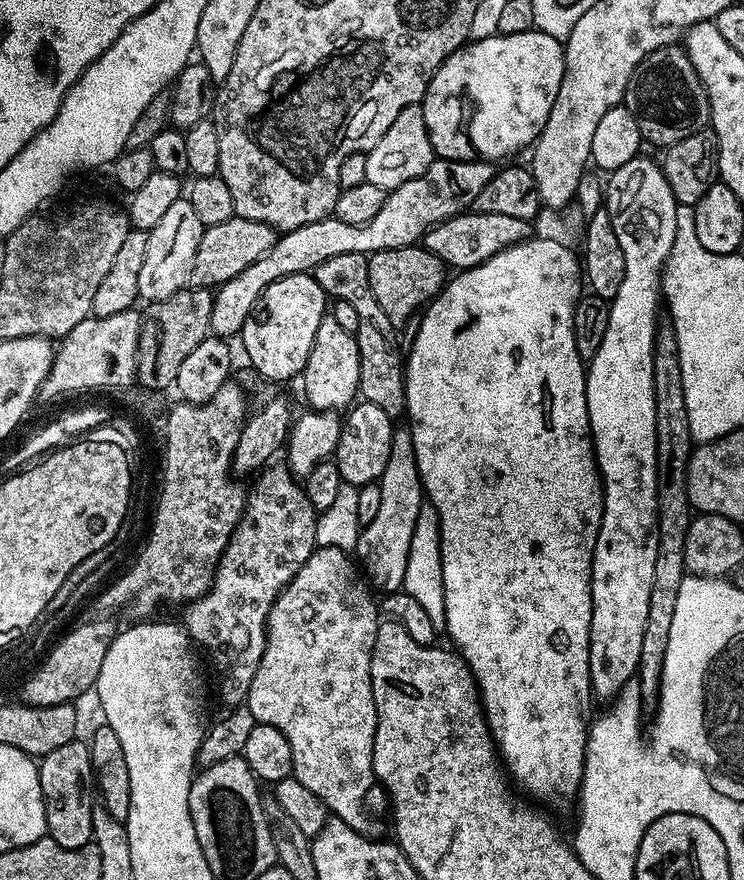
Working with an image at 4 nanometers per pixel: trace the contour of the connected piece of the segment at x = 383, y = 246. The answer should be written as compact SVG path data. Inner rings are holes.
M479 158L466 160L433 159L432 165L418 178L410 178L410 182L402 182L402 186L391 189L382 202L382 210L370 218L370 222L362 222L362 226L350 226L350 222L342 222L336 215L327 216L324 220L310 222L310 226L298 226L294 230L277 235L276 244L254 266L246 266L242 274L234 274L230 282L215 289L210 310L211 331L221 338L235 337L242 330L254 302L278 278L286 278L299 272L311 273L326 258L338 258L338 254L362 254L368 256L382 250L398 250L413 247L423 241L425 232L436 224L448 220L452 216L469 211L474 198L486 182L490 182L493 165Z

